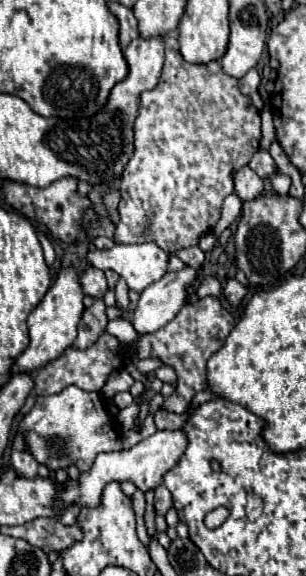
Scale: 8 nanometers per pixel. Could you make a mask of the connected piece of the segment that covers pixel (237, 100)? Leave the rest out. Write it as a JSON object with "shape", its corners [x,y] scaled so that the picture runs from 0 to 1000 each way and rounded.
{"shape":[[[539,63],[533,73],[539,73],[539,115],[533,115],[526,139],[520,139],[520,146],[513,146],[500,156],[467,160],[467,163],[461,163],[461,174],[454,174],[454,201],[448,201],[448,208],[441,208],[441,267],[435,267],[435,274],[422,278],[415,295],[408,295],[408,302],[395,306],[395,316],[389,316],[389,333],[395,333],[389,375],[395,375],[395,382],[389,382],[382,396],[376,396],[369,417],[376,417],[376,420],[513,420],[513,427],[533,431],[539,438],[578,438],[578,434],[592,434],[592,431],[637,427],[663,406],[676,406],[683,399],[703,396],[703,389],[709,389],[709,382],[716,382],[716,372],[722,372],[729,344],[735,344],[748,333],[761,333],[761,309],[755,309],[755,299],[794,292],[801,285],[814,285],[820,271],[846,260],[846,243],[853,243],[853,205],[846,205],[840,188],[820,181],[820,170],[781,160],[775,135],[742,132],[742,128],[729,125],[716,104],[690,104],[690,108],[676,108],[676,111],[618,111],[618,108],[598,104],[598,97],[592,97],[592,90],[585,90],[578,66]]]}

